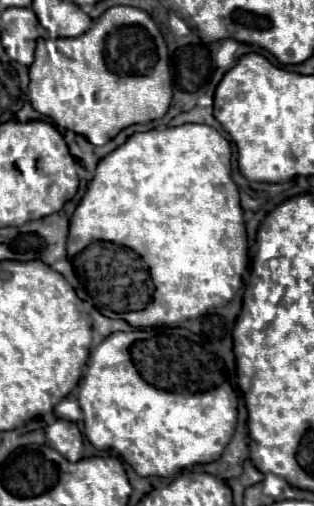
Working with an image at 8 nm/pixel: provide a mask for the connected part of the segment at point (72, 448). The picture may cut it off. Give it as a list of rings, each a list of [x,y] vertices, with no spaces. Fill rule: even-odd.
[[[56,420],[46,428],[46,442],[56,452],[60,452],[70,462],[78,462],[82,458],[84,438],[76,426],[76,422],[68,420]]]

